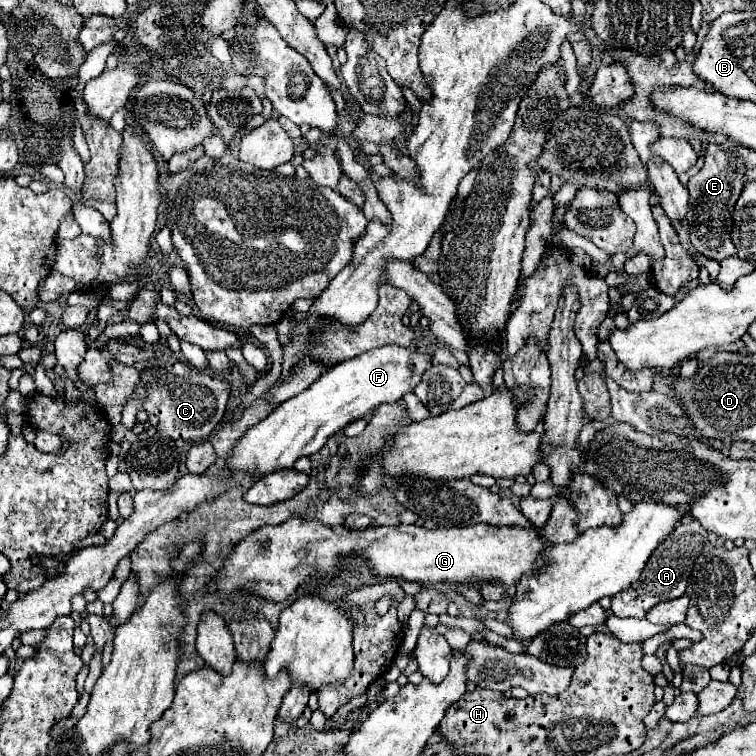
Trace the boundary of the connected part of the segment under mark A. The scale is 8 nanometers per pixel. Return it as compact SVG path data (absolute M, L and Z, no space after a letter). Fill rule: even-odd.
M683 518L673 528L673 532L653 550L645 568L641 570L639 580L611 598L613 614L619 618L645 618L645 614L661 600L681 598L687 588L691 566L695 558L701 554L705 542L707 542L707 532L703 530L703 526L699 526L699 522L695 522L693 518Z

